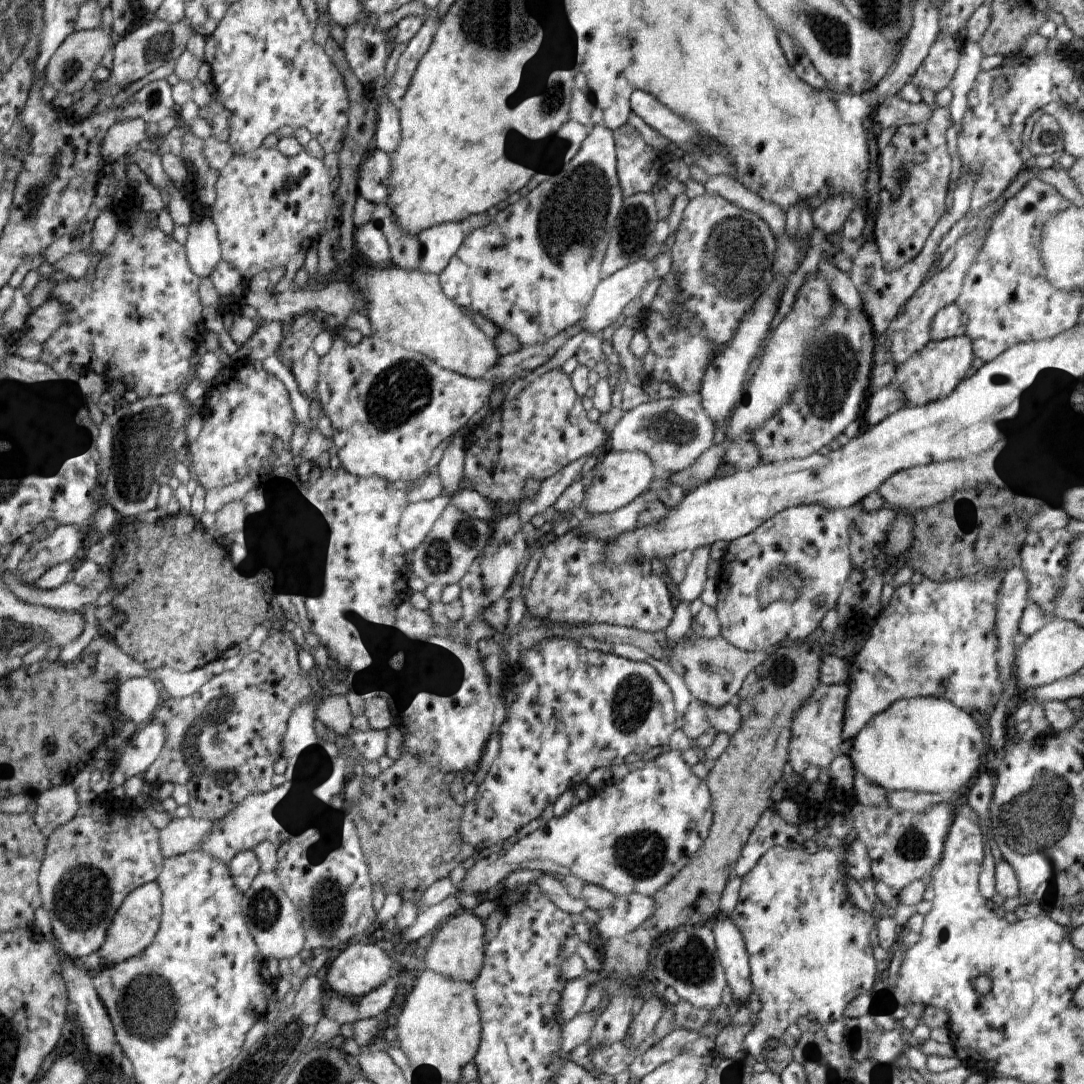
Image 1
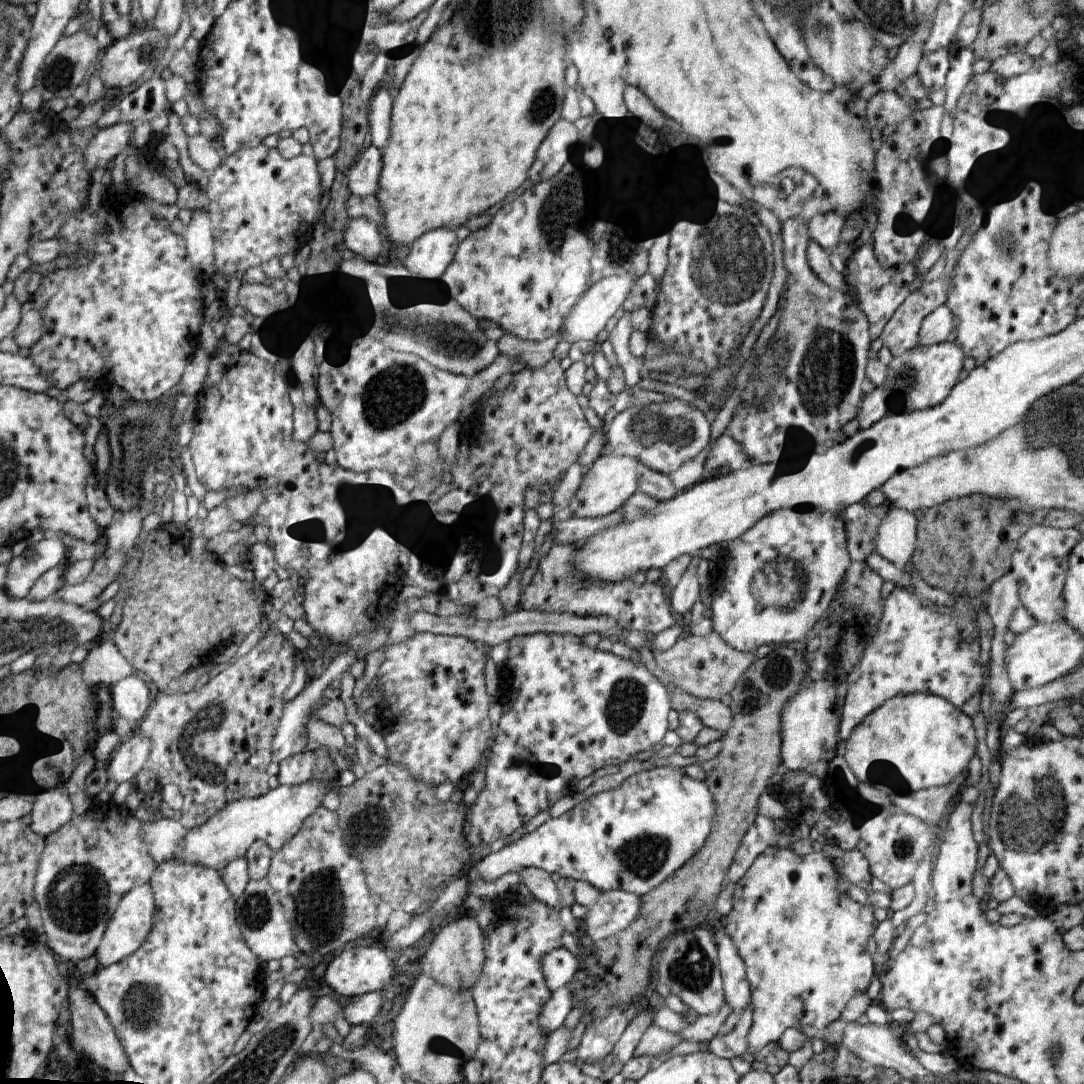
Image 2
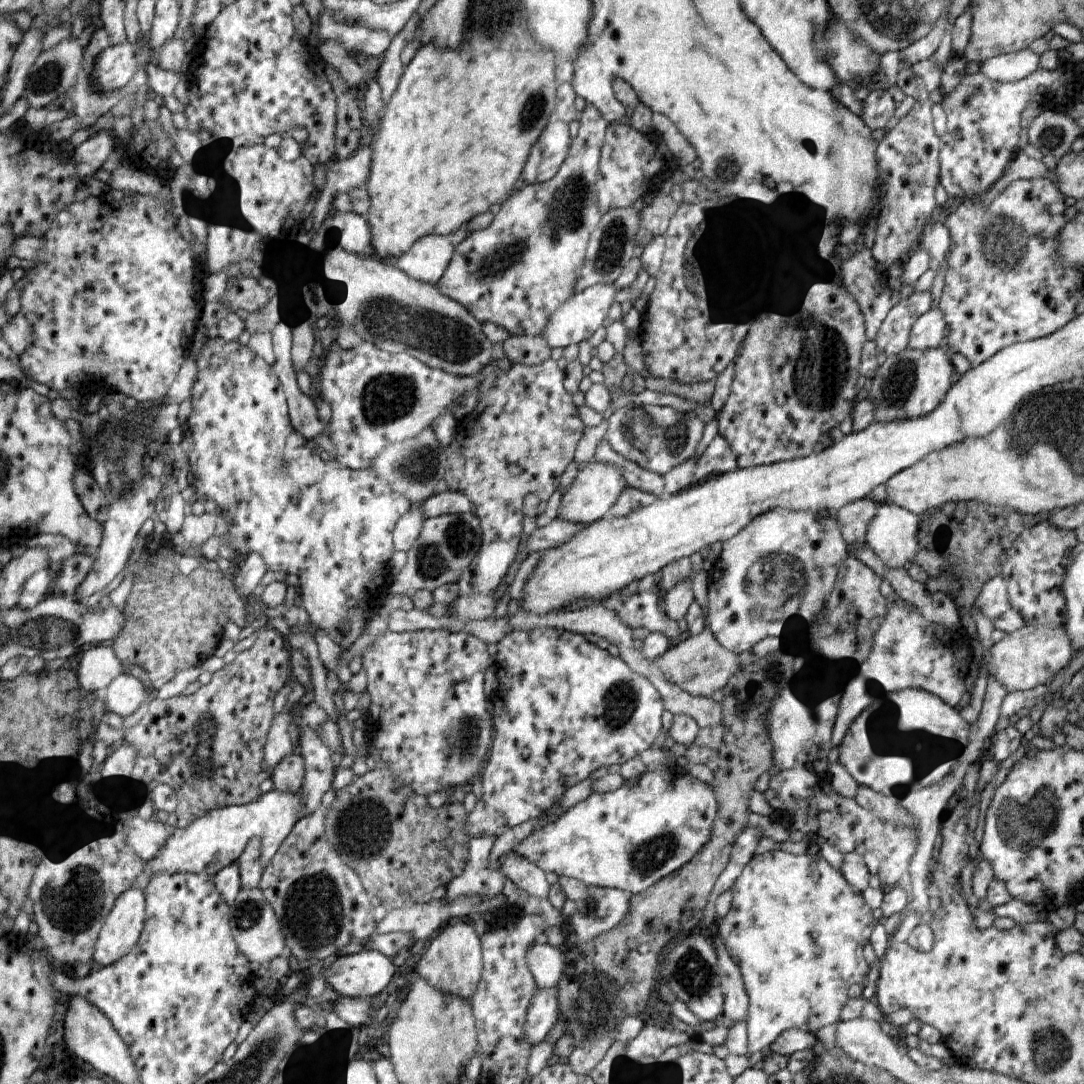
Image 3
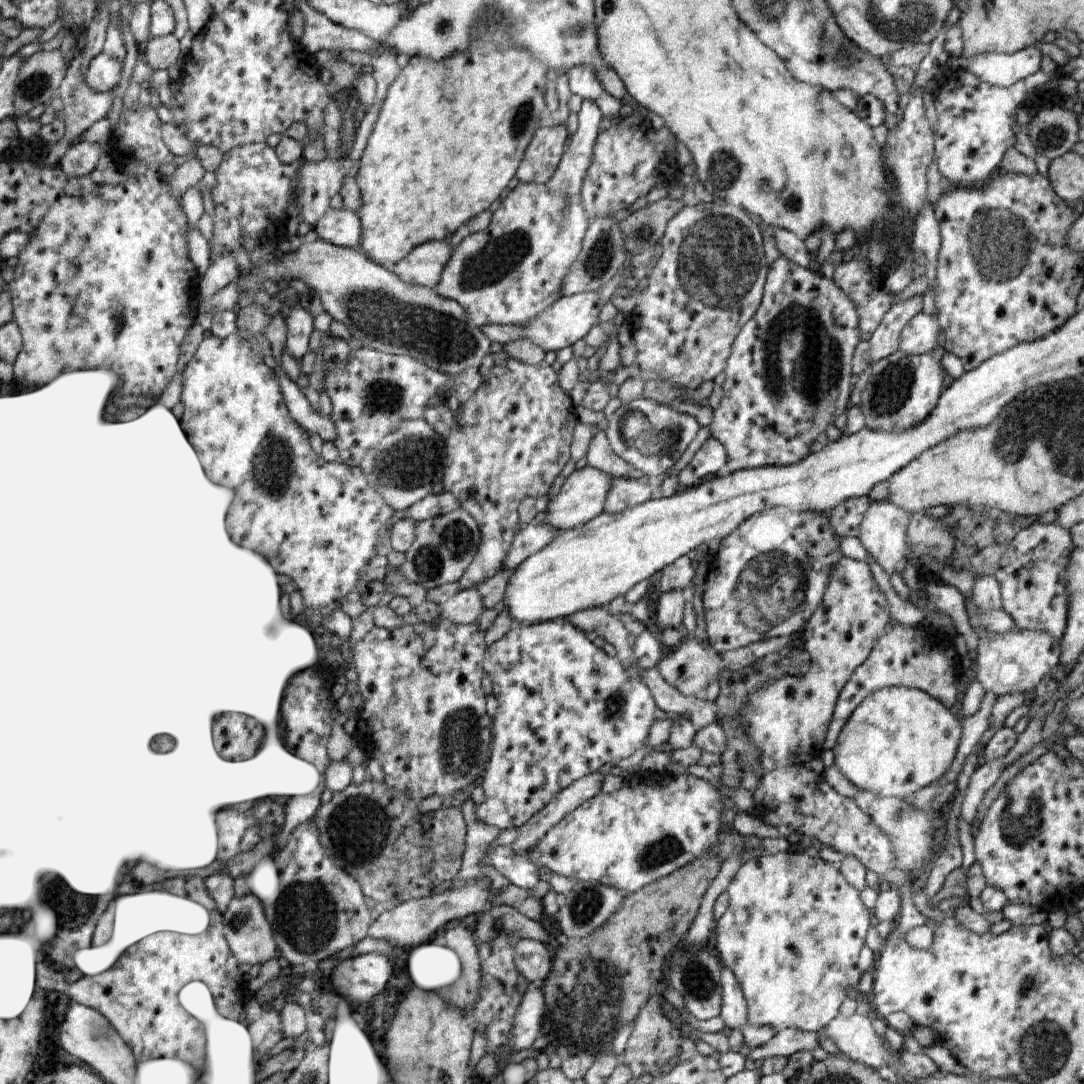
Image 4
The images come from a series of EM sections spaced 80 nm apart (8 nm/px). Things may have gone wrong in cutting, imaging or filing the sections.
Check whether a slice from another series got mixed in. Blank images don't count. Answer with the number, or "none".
none

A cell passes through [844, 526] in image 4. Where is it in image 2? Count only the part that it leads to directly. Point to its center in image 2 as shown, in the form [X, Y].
[862, 521]

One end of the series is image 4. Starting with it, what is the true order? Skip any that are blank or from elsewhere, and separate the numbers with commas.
4, 3, 2, 1

